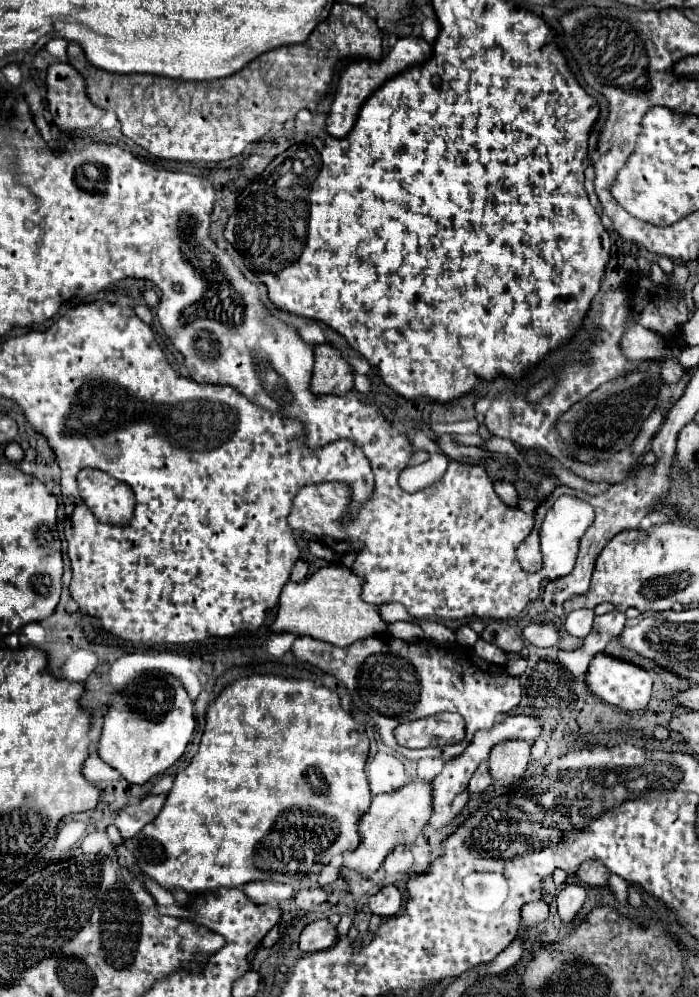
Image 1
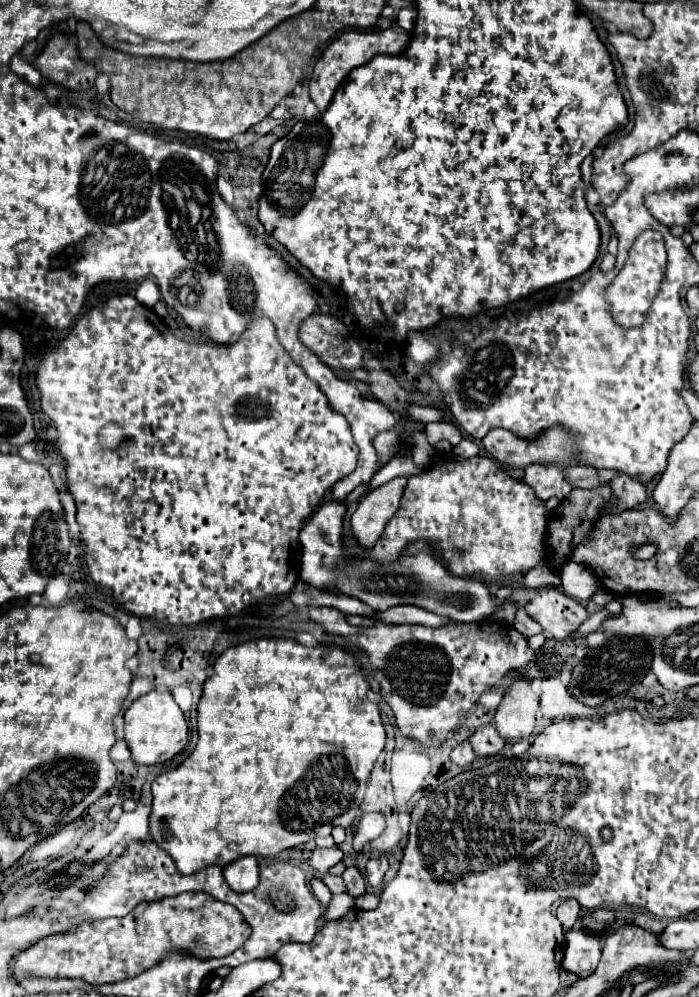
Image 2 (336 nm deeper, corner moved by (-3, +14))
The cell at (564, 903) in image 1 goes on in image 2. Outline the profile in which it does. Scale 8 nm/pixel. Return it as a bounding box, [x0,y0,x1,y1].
[563,929,601,977]

